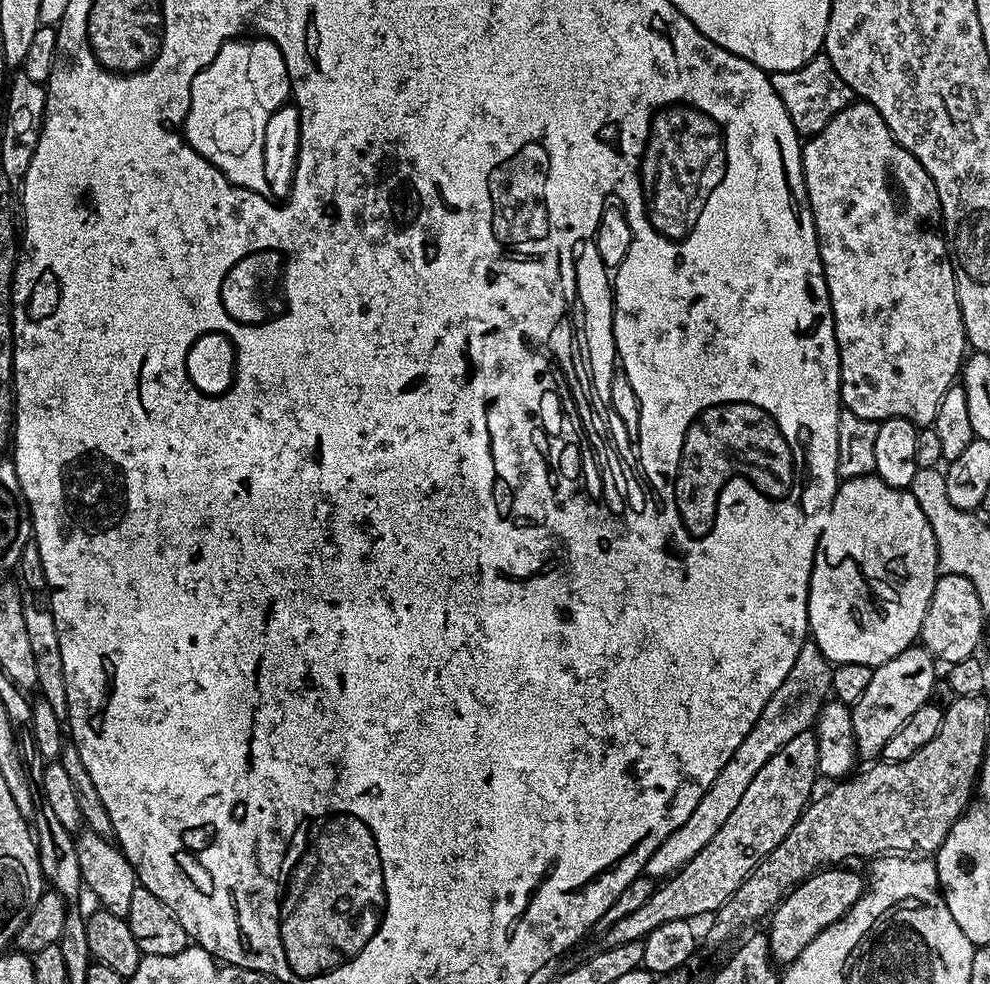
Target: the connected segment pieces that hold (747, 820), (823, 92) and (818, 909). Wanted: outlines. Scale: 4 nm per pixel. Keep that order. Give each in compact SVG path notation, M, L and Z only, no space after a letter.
M809 730L798 734L795 738L790 738L758 774L754 774L754 782L746 786L746 794L742 794L742 799L738 801L738 806L734 806L734 811L730 813L730 818L694 854L690 862L680 869L673 876L667 877L661 886L653 887L650 898L642 902L634 914L626 914L626 918L618 918L614 926L603 929L604 948L622 946L626 942L635 940L643 941L658 926L665 922L678 922L686 920L695 921L695 916L711 917L723 904L742 886L742 882L790 834L794 822L804 813L804 809L810 803L813 795L812 787L818 781L818 742L816 741L815 731Z
M818 54L798 70L771 73L770 79L778 98L782 98L782 106L786 106L786 114L790 114L794 130L802 138L817 136L828 125L830 118L834 118L834 114L841 112L854 100L850 86L842 82L838 70L834 70L823 54Z
M828 866L813 872L777 904L766 927L768 949L777 965L792 964L794 958L798 958L798 954L802 954L802 950L806 950L806 946L810 946L810 942L814 942L822 930L834 926L834 922L842 919L854 902L858 902L866 887L865 877L846 869L844 866Z

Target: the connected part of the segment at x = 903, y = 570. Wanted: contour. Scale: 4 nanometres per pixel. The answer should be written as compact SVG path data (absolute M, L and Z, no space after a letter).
M875 474L843 481L837 487L836 497L832 499L832 509L816 547L816 557L812 563L812 577L808 583L808 630L811 643L818 646L821 654L833 666L865 664L876 668L880 664L890 662L890 658L902 654L902 650L913 647L917 643L922 630L922 618L926 618L926 606L930 606L930 594L934 594L934 582L939 572L938 542L934 538L934 530L930 526L926 514L922 514L922 506L918 506L911 491L890 486L886 482L882 482L880 477Z

